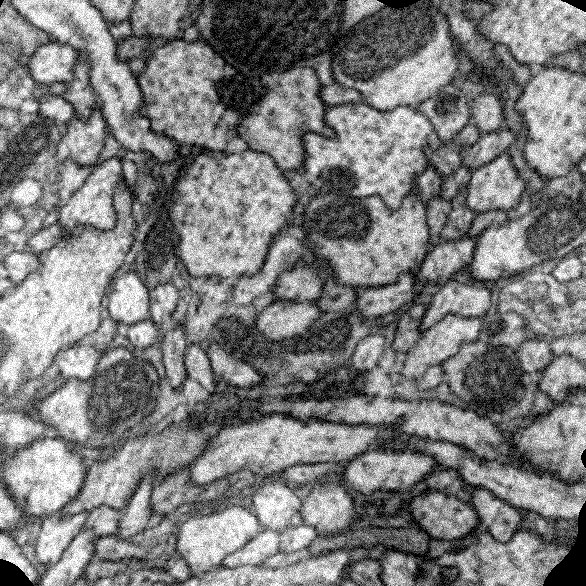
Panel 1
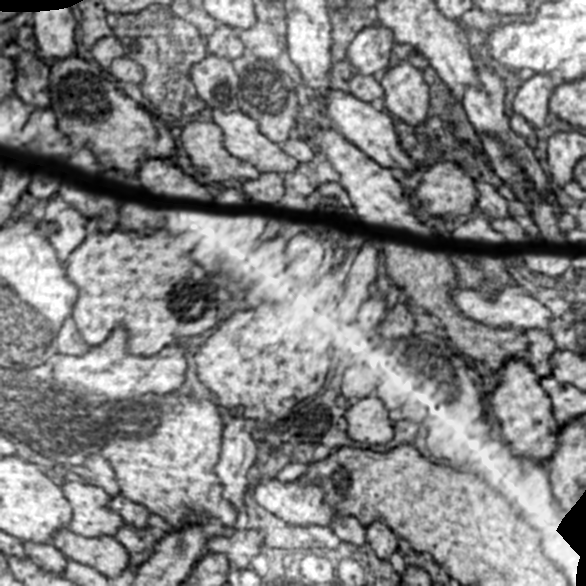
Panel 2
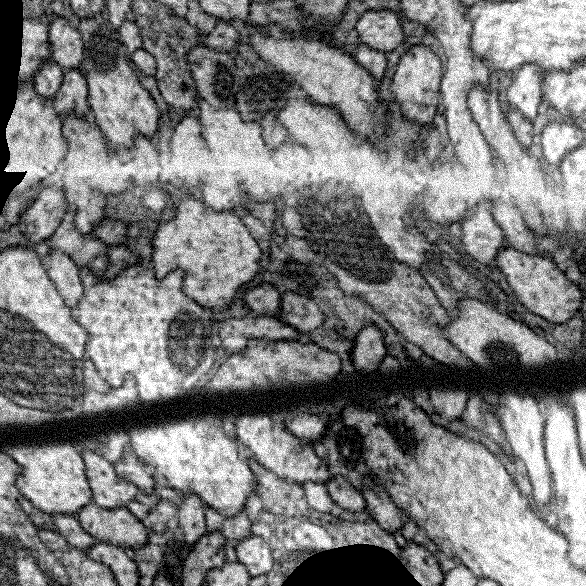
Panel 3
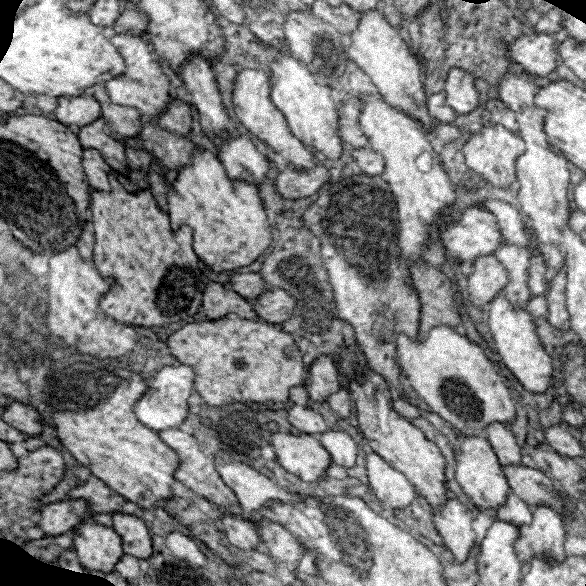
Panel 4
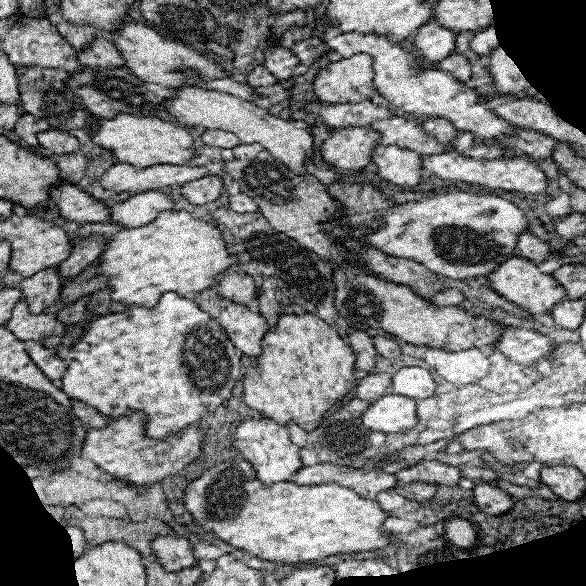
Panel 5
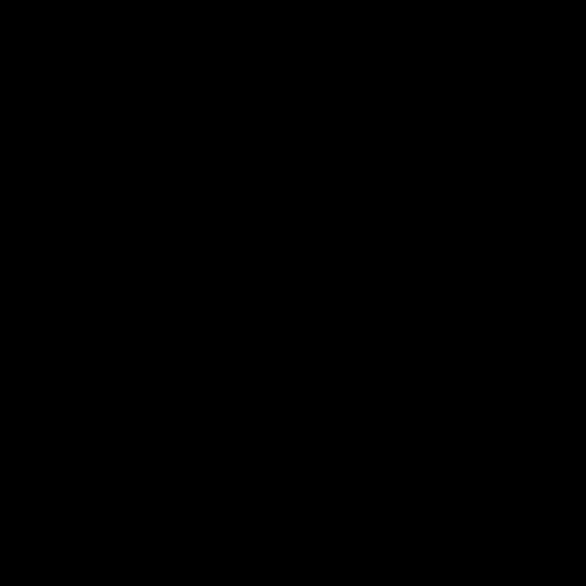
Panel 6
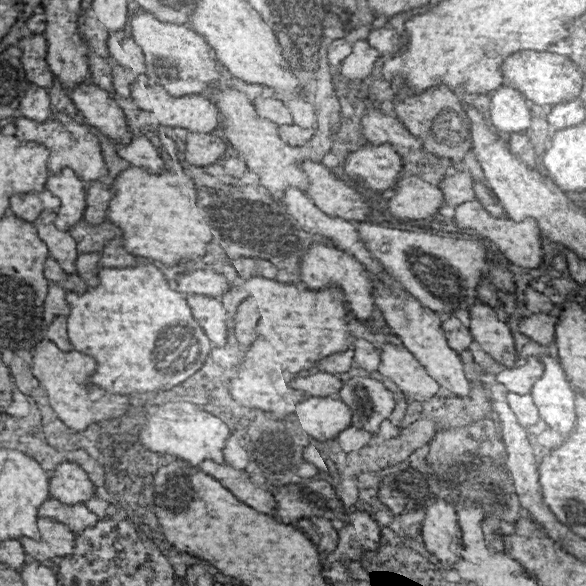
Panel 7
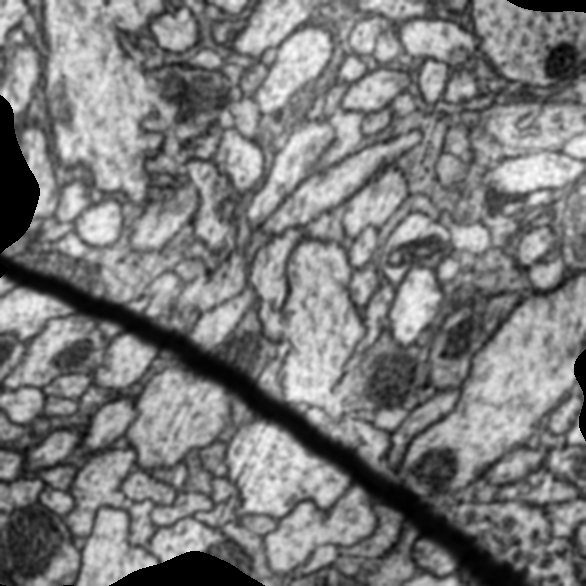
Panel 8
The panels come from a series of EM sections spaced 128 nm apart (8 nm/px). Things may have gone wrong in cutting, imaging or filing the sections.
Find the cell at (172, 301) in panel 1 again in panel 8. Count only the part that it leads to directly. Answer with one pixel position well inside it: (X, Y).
(378, 306)

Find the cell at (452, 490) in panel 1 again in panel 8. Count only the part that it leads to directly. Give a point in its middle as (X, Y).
(70, 244)

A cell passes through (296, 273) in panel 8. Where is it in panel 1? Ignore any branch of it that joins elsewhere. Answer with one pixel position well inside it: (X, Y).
(226, 210)

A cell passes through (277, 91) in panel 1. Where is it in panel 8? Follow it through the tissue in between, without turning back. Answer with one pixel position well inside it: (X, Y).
(306, 527)

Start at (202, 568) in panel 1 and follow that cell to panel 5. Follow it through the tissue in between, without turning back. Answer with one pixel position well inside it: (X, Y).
(513, 174)

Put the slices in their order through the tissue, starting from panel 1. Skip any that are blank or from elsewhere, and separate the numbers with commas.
1, 2, 3, 4, 5, 7, 8

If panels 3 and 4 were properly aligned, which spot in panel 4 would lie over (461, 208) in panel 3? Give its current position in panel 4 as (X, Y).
(490, 253)

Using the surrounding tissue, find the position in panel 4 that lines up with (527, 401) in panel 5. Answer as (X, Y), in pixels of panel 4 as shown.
(406, 546)

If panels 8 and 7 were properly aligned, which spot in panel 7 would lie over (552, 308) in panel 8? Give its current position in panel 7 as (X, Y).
(323, 577)

